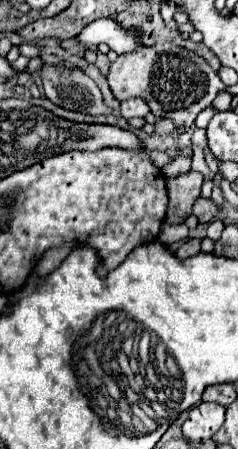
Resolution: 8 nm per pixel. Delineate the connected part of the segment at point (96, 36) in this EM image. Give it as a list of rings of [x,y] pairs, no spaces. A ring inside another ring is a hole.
[[[101,18],[101,20],[91,22],[89,26],[85,26],[81,30],[77,40],[83,42],[87,48],[95,48],[97,44],[105,42],[117,54],[129,54],[143,46],[143,42],[137,34],[125,30],[117,20],[111,20],[111,18]]]

